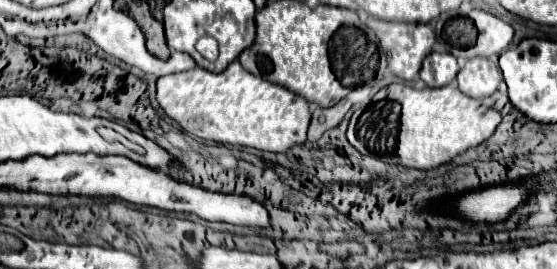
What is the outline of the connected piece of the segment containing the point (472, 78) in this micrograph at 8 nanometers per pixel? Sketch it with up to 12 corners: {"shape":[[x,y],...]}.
{"shape":[[474,57],[458,71],[460,89],[474,99],[492,95],[500,67]]}

